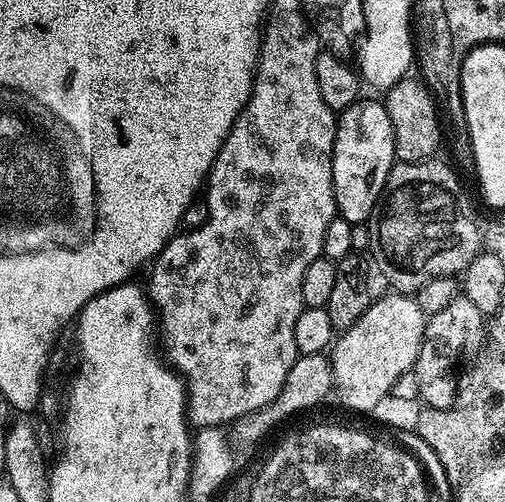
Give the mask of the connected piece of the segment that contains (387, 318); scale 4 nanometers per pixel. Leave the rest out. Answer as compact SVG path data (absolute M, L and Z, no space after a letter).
M392 295L396 296L384 296L381 300L380 297L373 299L366 314L362 314L362 318L358 318L358 322L350 326L350 330L339 333L330 349L335 395L337 397L340 395L341 402L356 412L371 413L372 408L381 401L382 396L391 393L394 382L398 382L400 375L411 372L416 367L416 359L424 337L426 317L411 295Z

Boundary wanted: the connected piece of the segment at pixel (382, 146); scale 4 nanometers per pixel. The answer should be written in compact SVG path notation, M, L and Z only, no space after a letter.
M361 98L339 113L332 151L332 185L336 210L343 220L351 224L367 224L371 220L372 211L376 209L386 178L395 163L390 114L379 99Z

